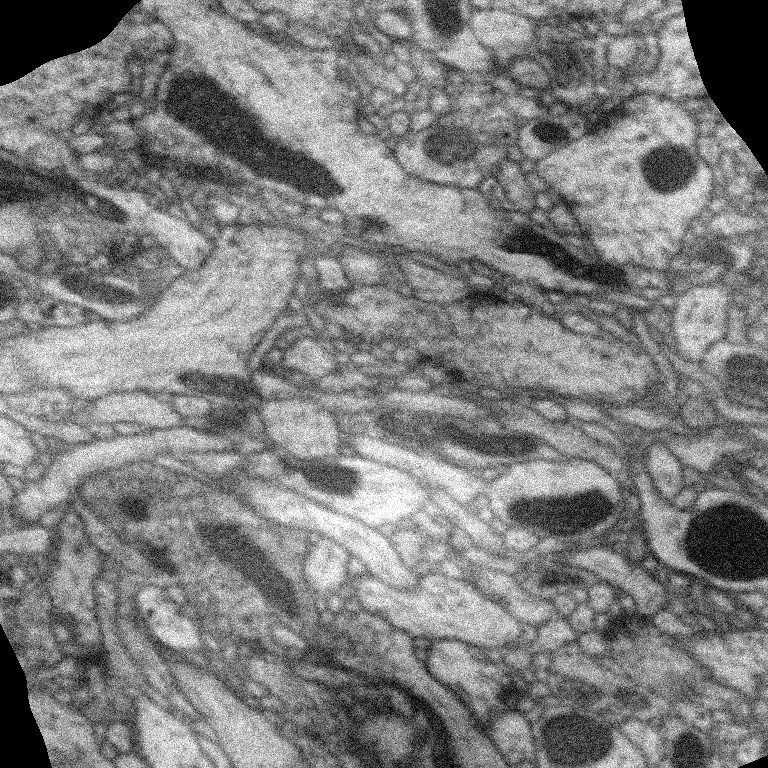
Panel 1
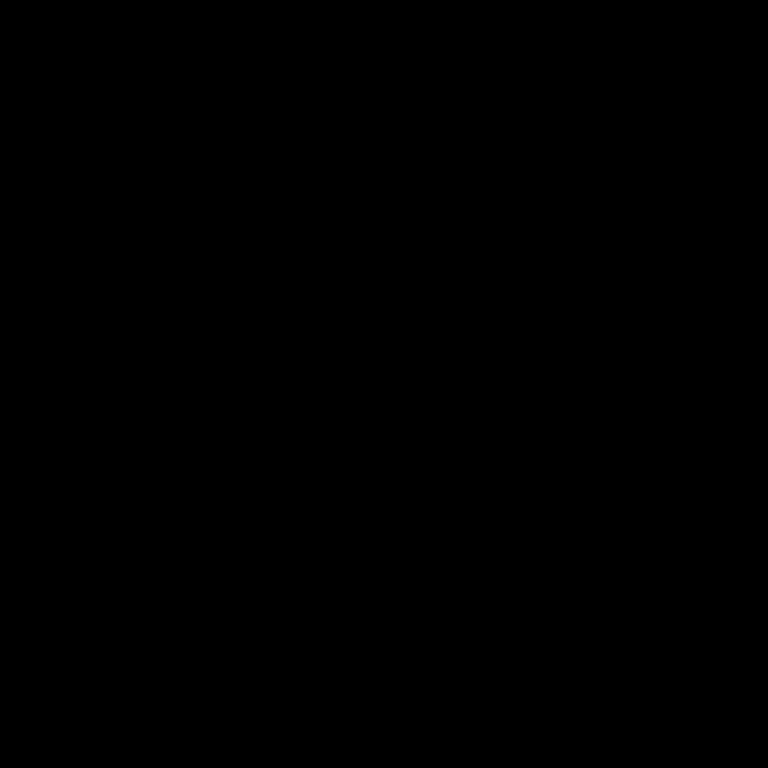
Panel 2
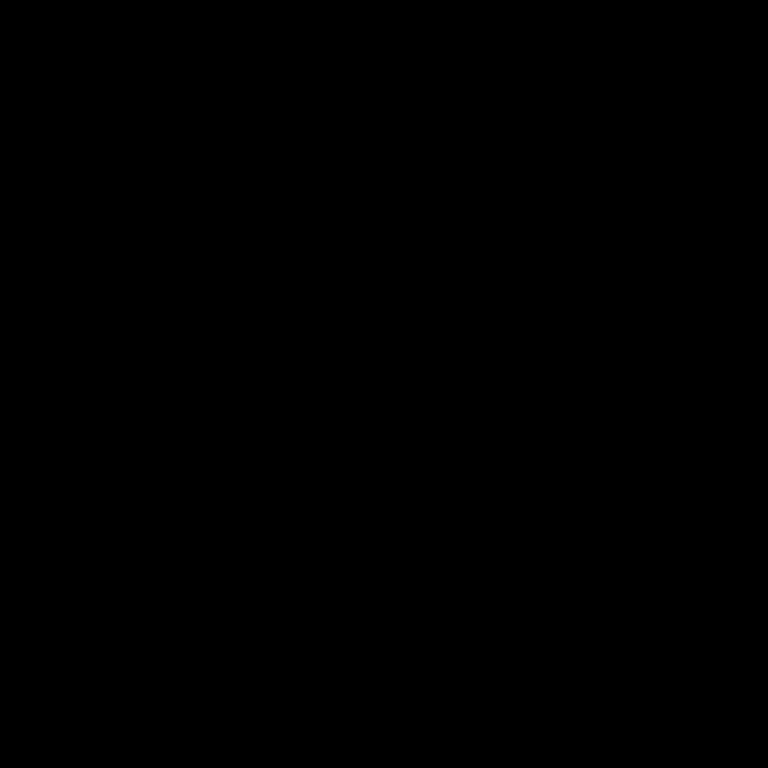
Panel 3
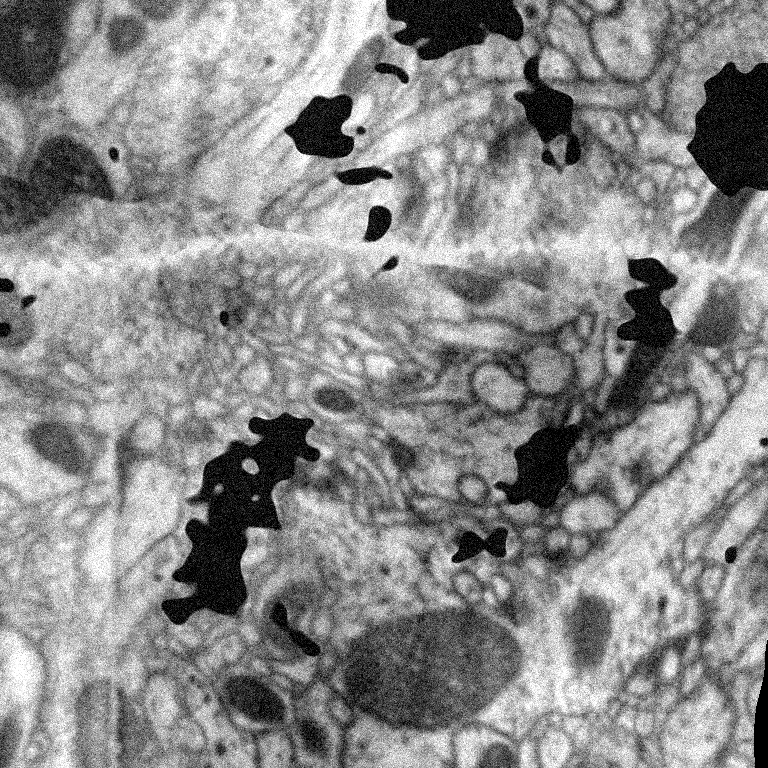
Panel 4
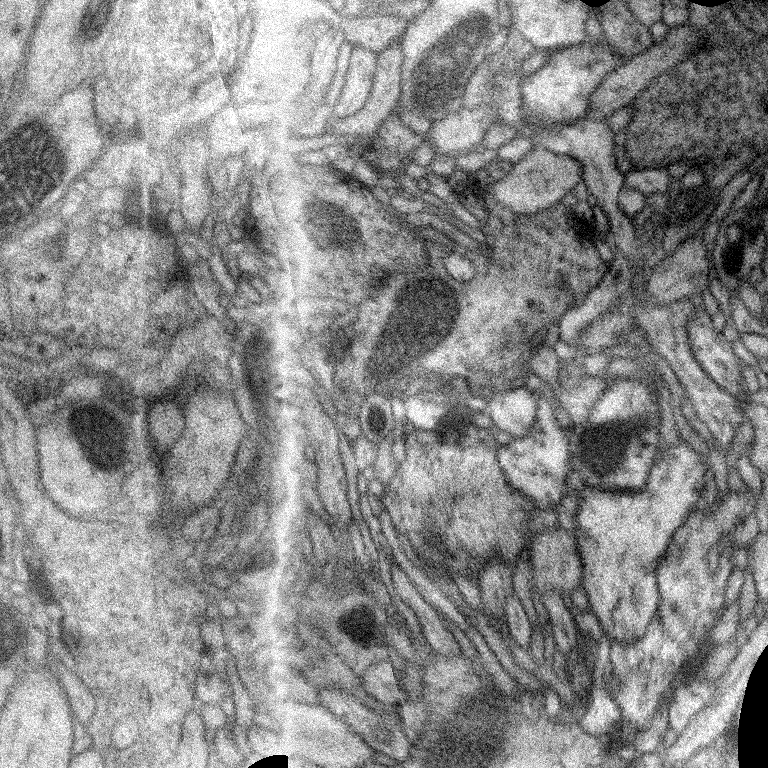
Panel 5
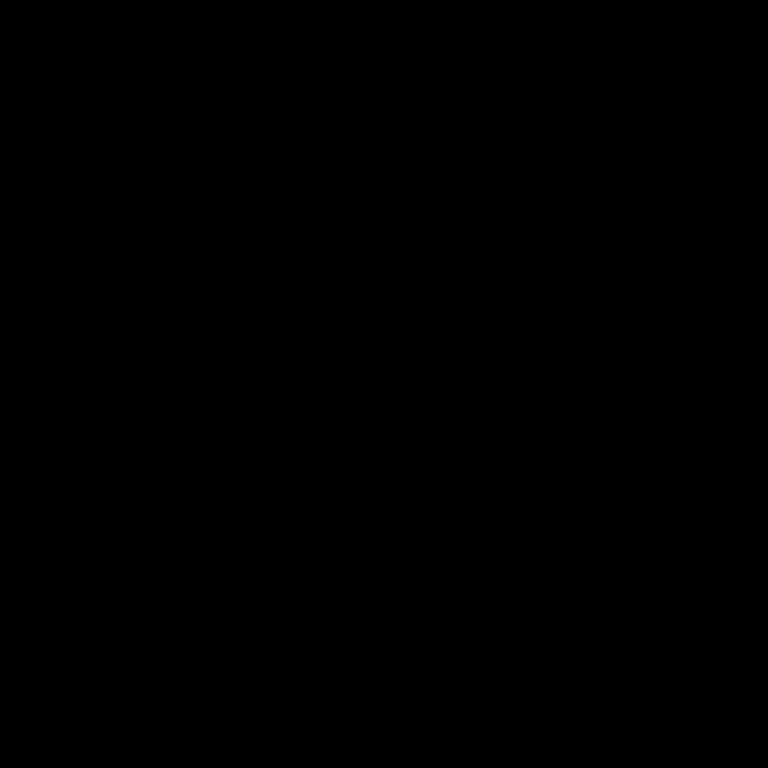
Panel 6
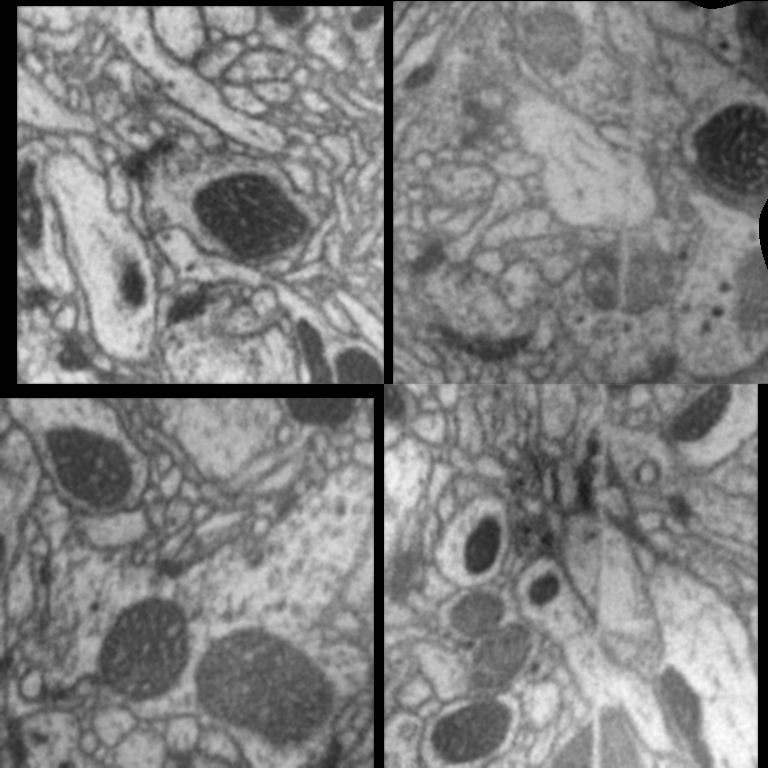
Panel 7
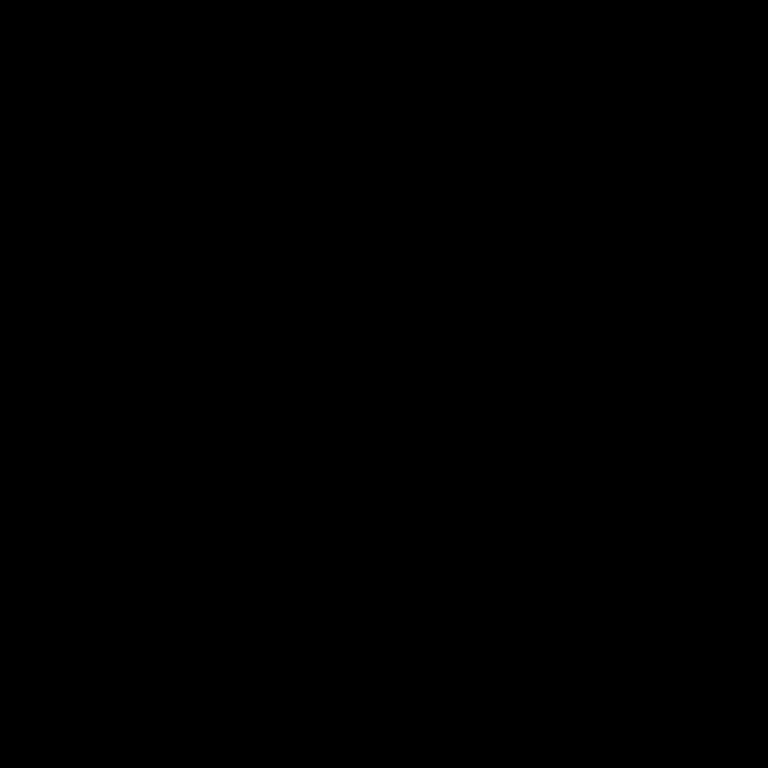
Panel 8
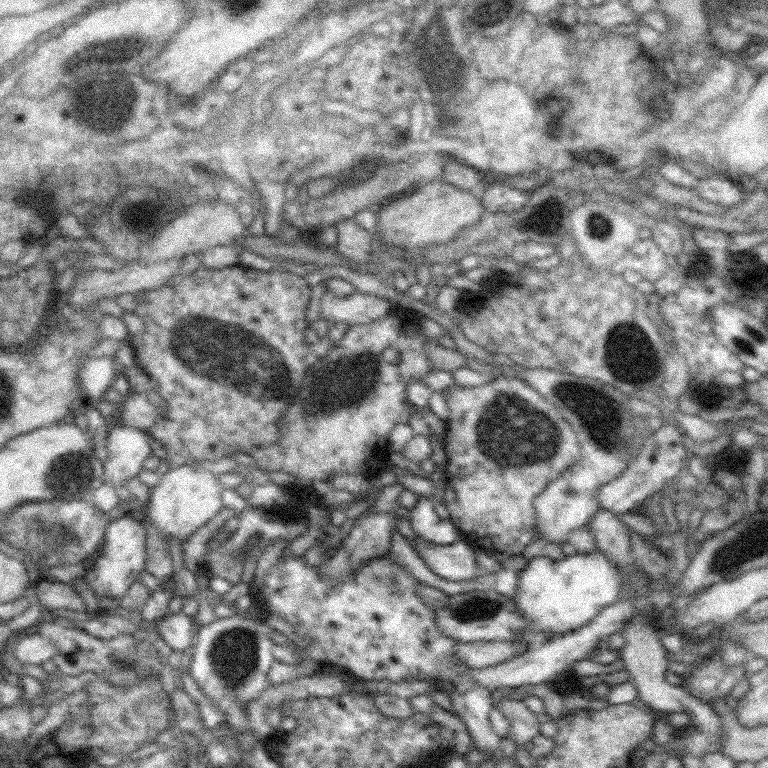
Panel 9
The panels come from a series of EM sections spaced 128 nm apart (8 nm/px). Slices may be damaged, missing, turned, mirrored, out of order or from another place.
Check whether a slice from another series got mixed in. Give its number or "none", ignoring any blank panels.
1

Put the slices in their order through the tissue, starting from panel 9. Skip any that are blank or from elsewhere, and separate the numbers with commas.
9, 5, 4, 7

